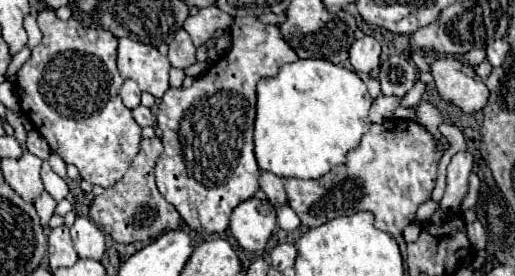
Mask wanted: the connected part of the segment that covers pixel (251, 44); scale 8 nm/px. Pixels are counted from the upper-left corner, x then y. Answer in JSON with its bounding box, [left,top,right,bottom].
[156,16,298,234]

